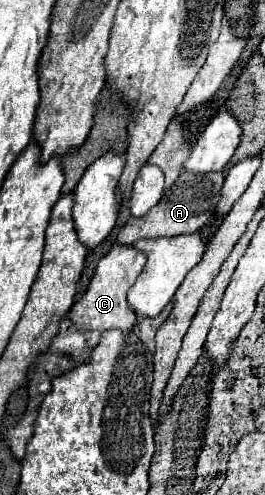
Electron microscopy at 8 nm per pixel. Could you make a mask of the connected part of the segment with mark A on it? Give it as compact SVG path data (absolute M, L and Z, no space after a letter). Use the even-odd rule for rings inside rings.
M181 172L177 182L163 194L157 208L149 210L143 218L129 218L127 224L119 230L117 244L133 244L141 238L159 238L159 236L179 236L179 234L191 234L197 232L201 226L207 224L207 220L213 216L213 210L219 200L219 190L225 176L221 172L217 174L189 174Z

